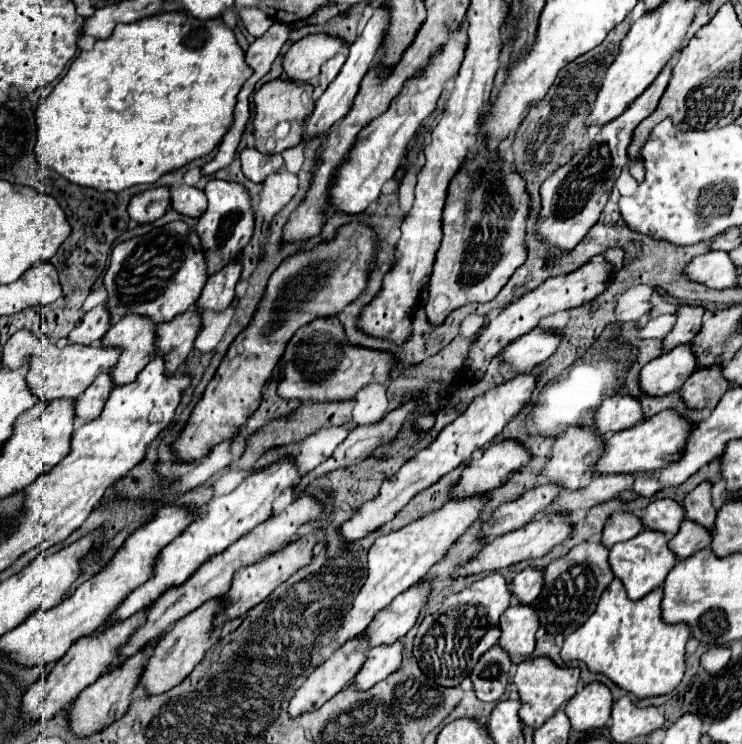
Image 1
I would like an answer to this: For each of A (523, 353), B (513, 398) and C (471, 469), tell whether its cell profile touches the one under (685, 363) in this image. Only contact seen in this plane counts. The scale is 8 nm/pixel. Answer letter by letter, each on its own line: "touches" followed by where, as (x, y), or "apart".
A: apart
B: apart
C: apart

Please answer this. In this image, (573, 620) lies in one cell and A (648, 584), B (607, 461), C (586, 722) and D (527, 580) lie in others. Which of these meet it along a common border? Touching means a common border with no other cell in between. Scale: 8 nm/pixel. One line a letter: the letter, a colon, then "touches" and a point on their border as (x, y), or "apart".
A: touches (609, 565)
B: apart
C: apart
D: touches (540, 590)

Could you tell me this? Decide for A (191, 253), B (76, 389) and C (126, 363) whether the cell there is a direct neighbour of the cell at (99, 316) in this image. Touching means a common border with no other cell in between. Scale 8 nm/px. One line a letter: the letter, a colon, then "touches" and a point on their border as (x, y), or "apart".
A: touches (108, 312)
B: touches (83, 345)
C: touches (105, 333)

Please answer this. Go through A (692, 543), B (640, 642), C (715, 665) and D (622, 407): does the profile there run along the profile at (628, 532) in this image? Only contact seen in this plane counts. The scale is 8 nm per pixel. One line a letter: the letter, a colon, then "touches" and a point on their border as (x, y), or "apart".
A: apart
B: apart
C: apart
D: apart

